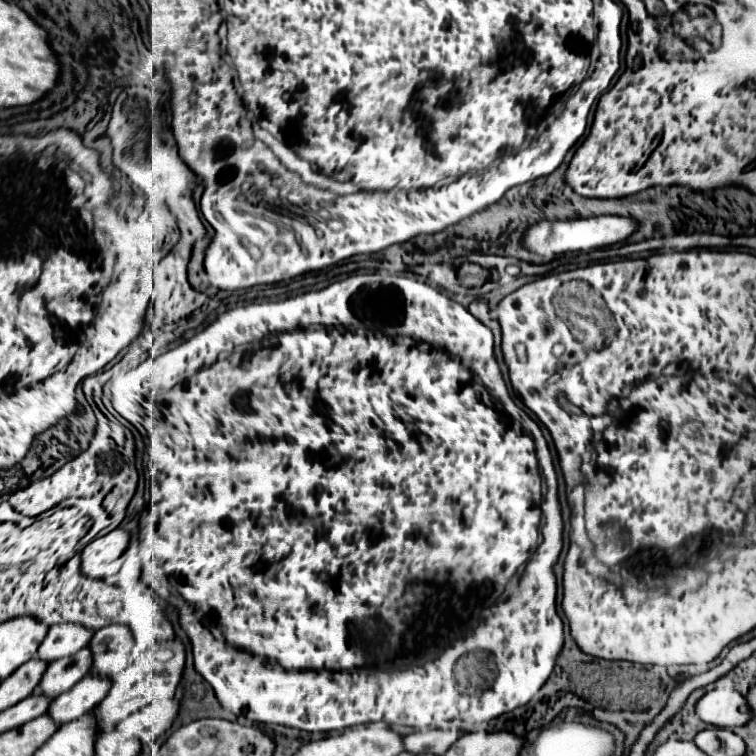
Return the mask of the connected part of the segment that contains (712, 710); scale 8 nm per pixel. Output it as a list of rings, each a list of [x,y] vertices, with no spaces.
[[[711,690],[697,702],[697,716],[713,726],[745,726],[753,716],[747,700],[735,690]]]

